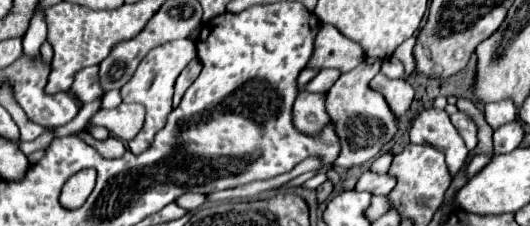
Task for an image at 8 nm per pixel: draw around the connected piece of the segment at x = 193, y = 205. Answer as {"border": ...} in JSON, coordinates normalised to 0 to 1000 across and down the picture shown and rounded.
{"border":[[[343,858],[340,876],[332,876],[332,903],[347,929],[370,929],[374,912],[385,903],[385,858]]]}

